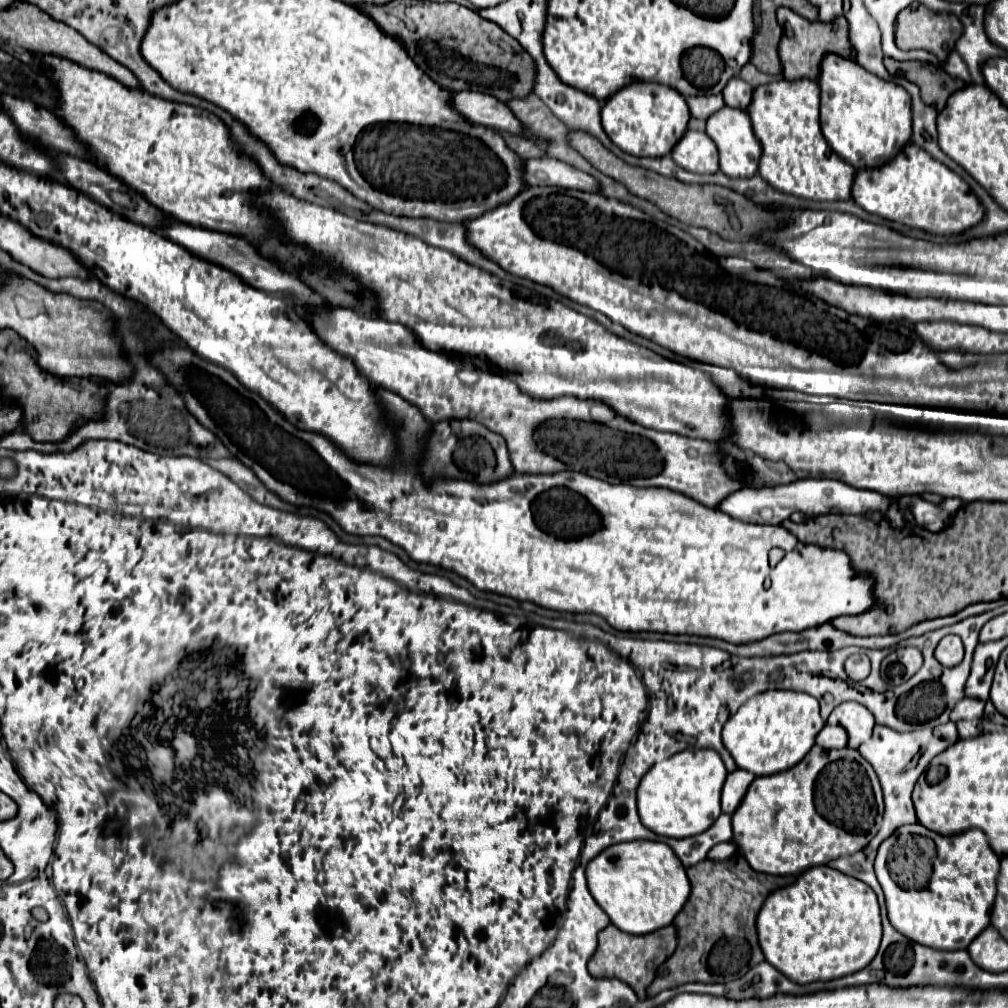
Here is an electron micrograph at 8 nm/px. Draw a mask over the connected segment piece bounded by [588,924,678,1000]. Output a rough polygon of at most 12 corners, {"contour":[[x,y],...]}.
{"contour":[[610,924],[588,962],[644,1000],[658,966],[676,950],[672,924],[644,936]]}

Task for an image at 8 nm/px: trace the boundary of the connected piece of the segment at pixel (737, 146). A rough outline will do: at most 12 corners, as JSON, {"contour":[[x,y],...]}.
{"contour":[[724,106],[706,122],[730,178],[758,172],[762,146],[744,110]]}

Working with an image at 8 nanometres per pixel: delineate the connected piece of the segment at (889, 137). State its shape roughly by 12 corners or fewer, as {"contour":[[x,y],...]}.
{"contour":[[828,54],[820,122],[854,170],[912,140],[910,94]]}

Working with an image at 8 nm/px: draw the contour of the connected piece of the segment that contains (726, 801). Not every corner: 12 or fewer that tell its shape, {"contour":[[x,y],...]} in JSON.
{"contour":[[748,770],[728,774],[722,788],[722,812],[740,806],[756,776]]}

